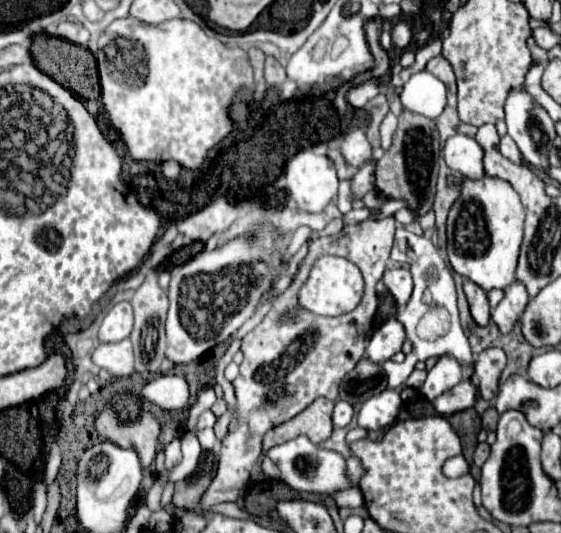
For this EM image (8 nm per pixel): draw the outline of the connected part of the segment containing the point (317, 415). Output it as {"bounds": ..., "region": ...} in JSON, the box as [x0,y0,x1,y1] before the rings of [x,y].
{"bounds":[263,400,333,446],"region":[[[315,400],[307,412],[299,412],[299,416],[287,420],[287,424],[279,424],[263,436],[263,446],[277,446],[287,440],[293,440],[297,436],[307,436],[313,444],[319,444],[327,440],[333,432],[331,424],[331,412],[333,412],[333,402],[331,400]]]}

